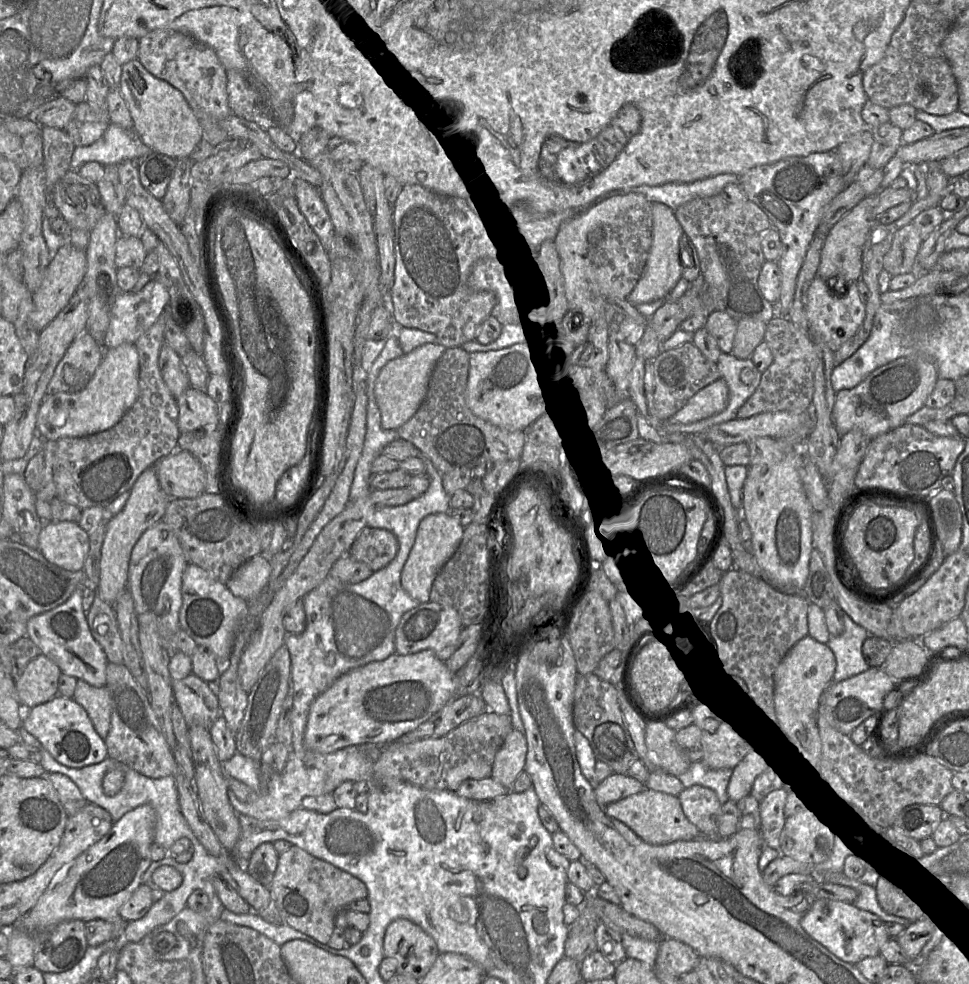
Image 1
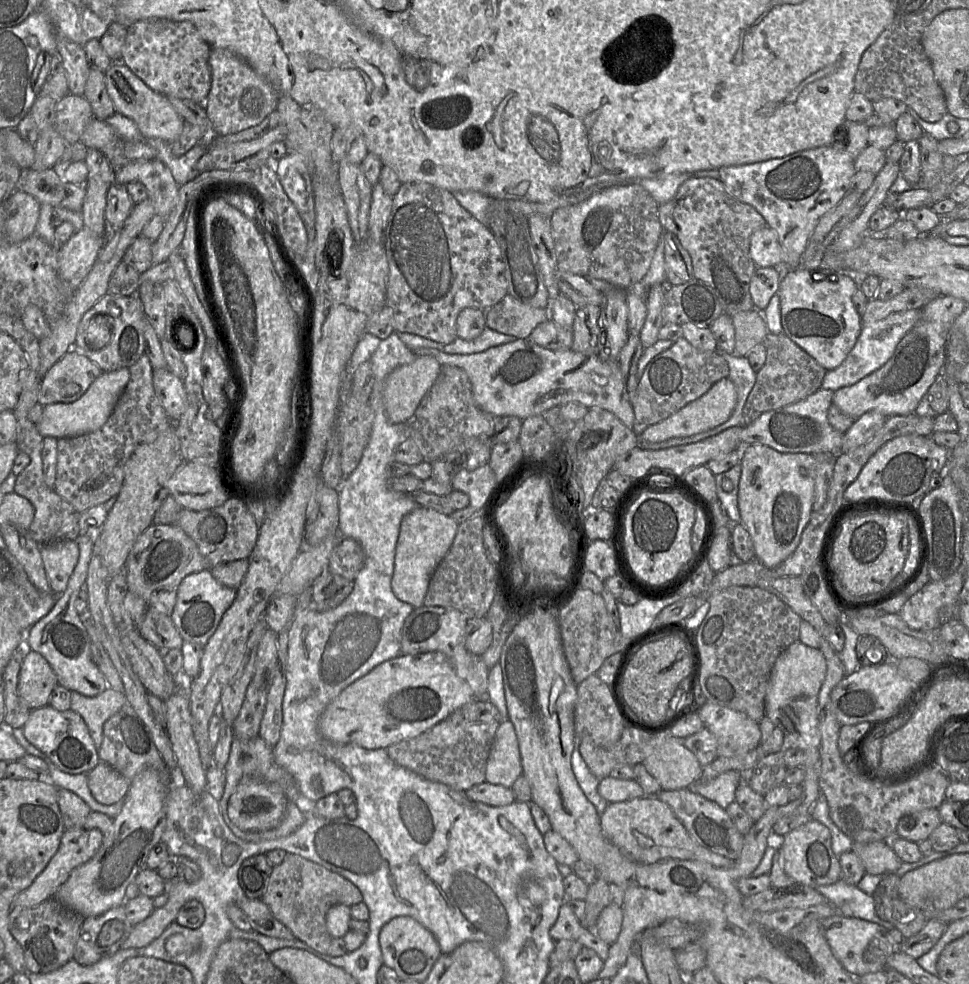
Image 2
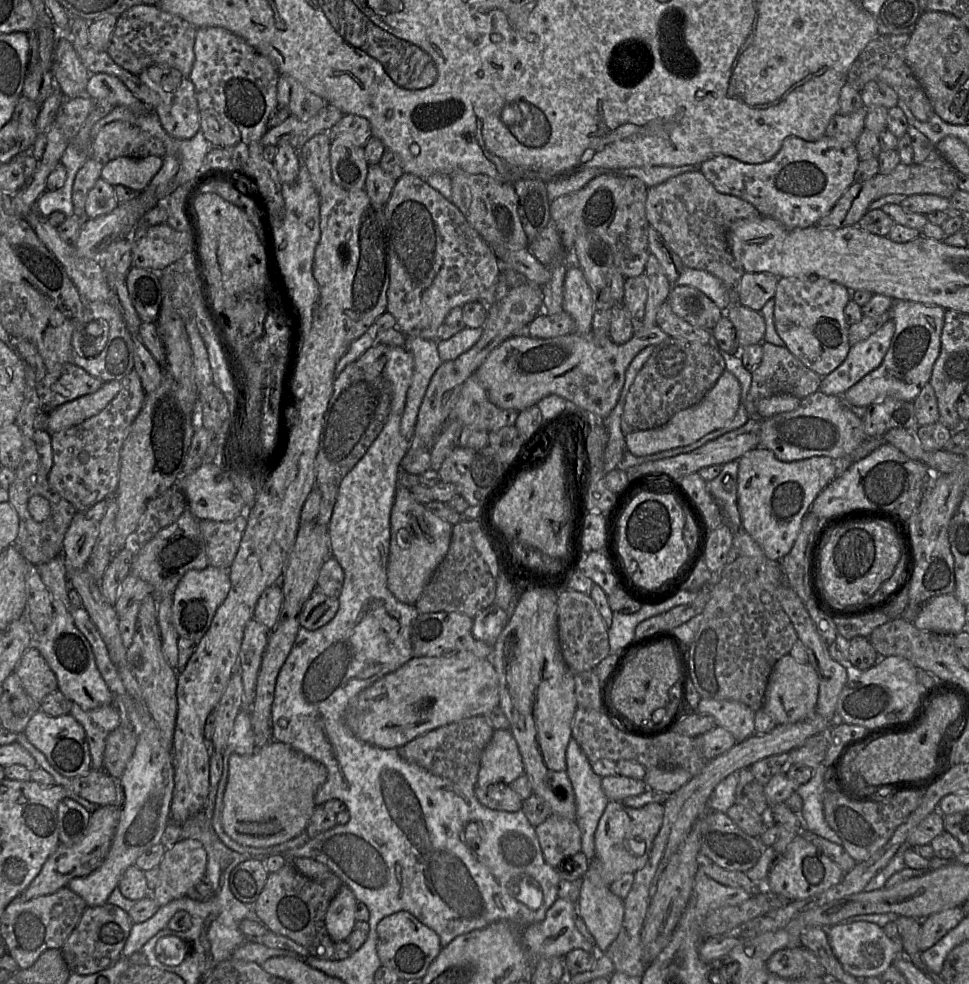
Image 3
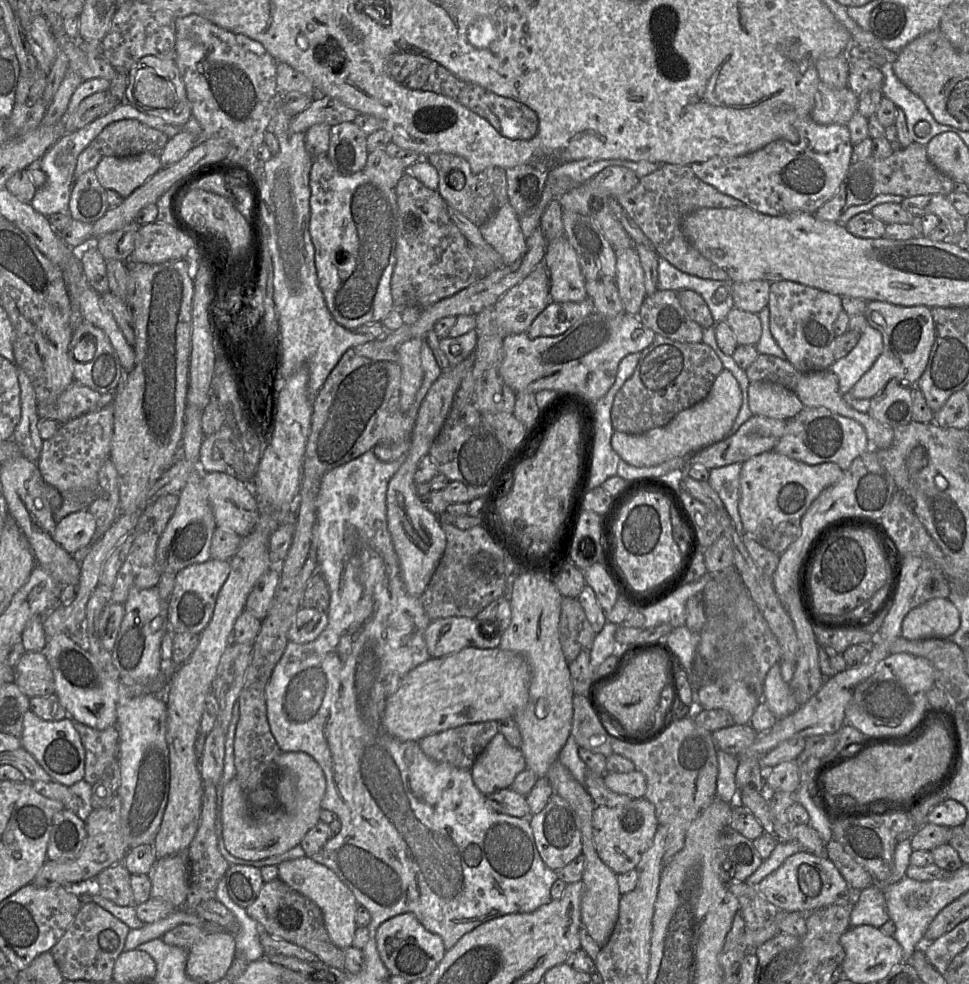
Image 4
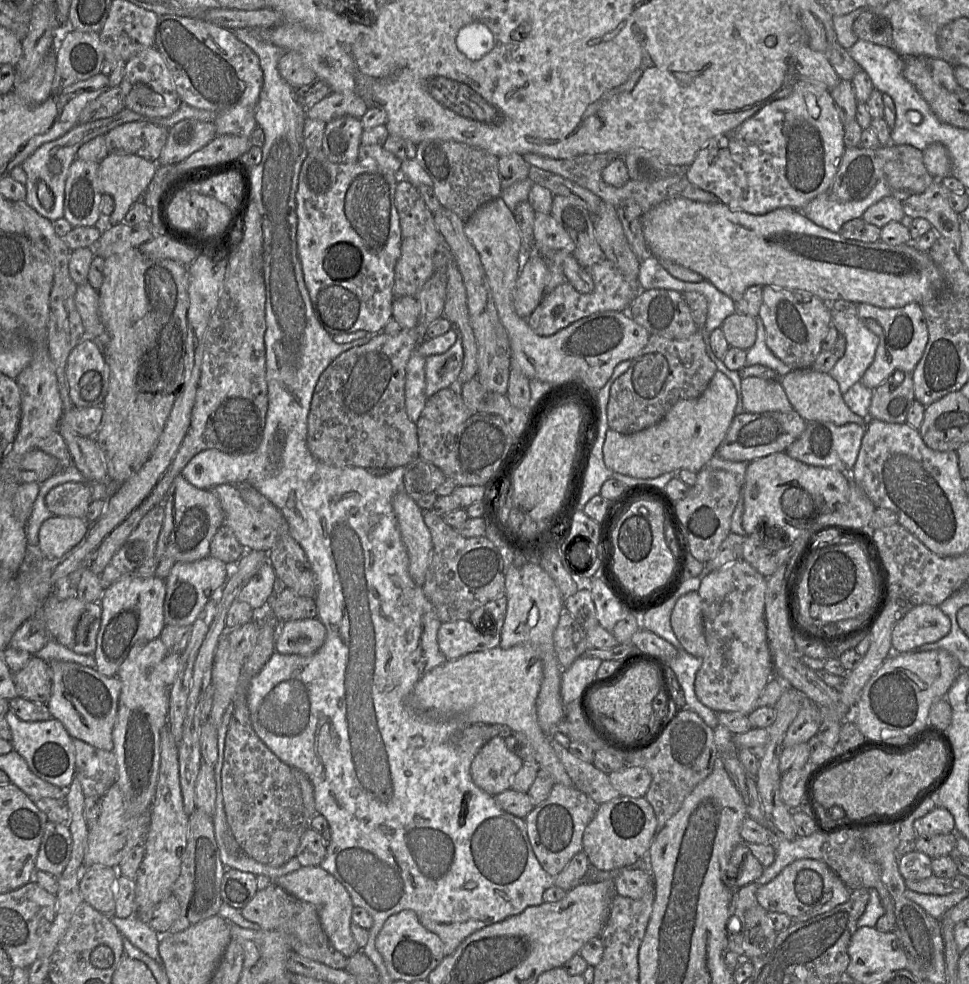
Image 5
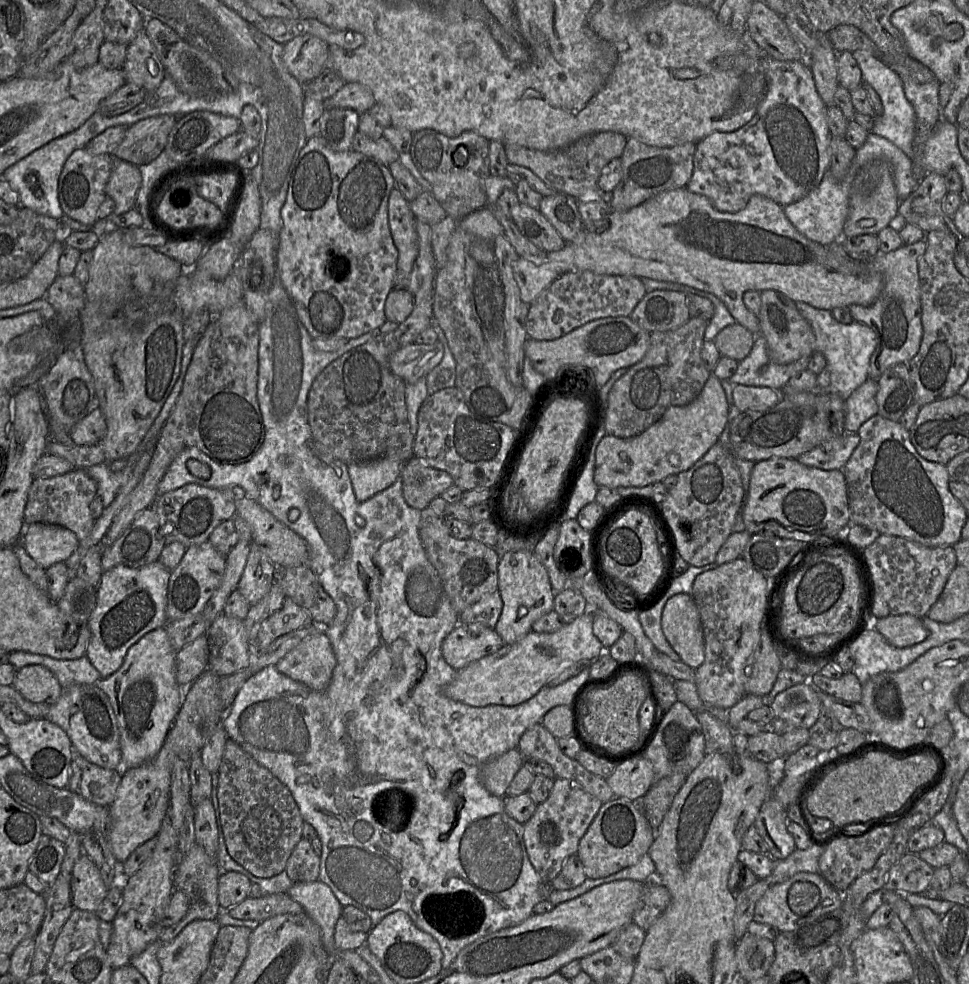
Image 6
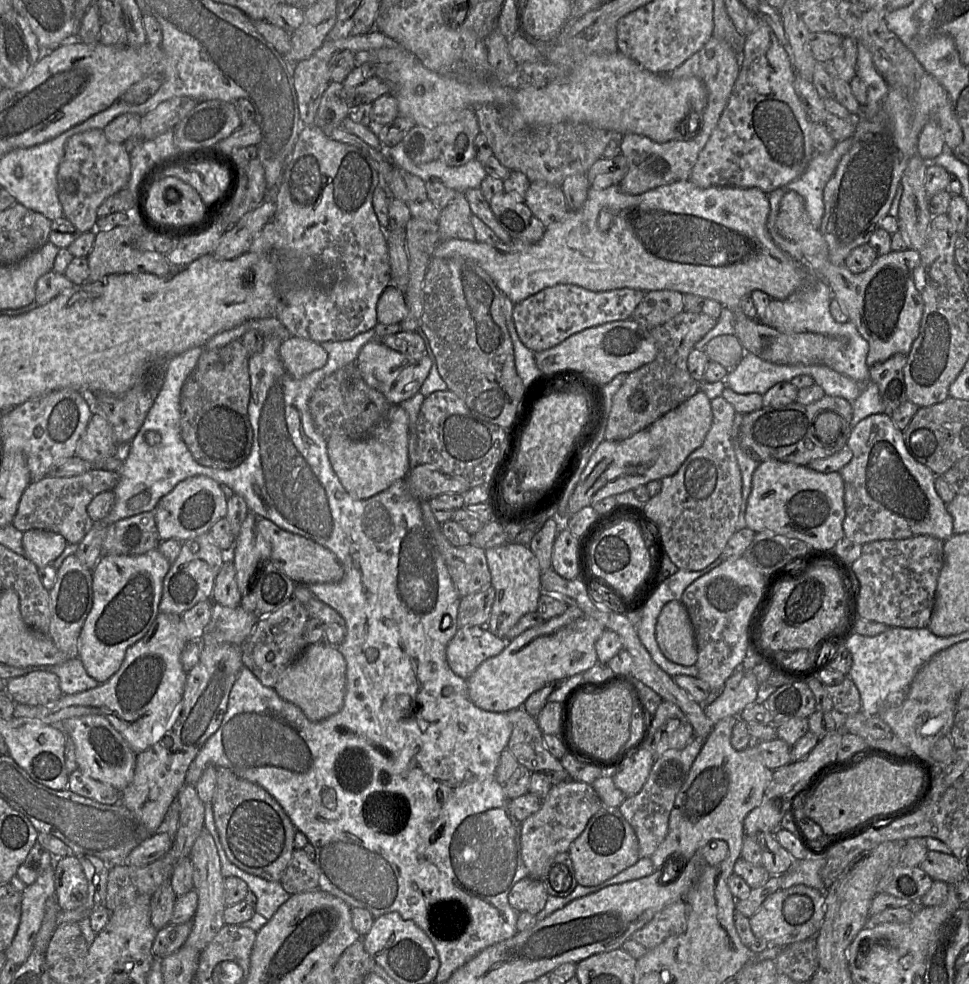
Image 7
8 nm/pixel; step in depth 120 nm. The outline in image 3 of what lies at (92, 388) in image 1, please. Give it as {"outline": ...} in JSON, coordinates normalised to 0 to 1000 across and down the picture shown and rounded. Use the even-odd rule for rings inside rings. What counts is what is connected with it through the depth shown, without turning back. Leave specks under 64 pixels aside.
{"outline":[[[125,386],[107,388],[99,398],[60,413],[50,421],[47,438],[55,441],[102,421],[121,401],[124,394]]]}

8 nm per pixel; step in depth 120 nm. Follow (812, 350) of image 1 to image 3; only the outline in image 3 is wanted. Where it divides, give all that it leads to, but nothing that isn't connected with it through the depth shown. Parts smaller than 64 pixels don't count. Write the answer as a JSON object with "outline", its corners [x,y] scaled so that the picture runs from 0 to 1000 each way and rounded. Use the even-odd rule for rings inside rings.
{"outline":[[[786,348],[785,350],[787,354],[786,367],[775,378],[775,392],[770,403],[770,418],[773,425],[783,425],[780,418],[780,411],[785,405],[801,400],[814,400],[827,407],[845,397],[848,387],[846,381],[832,373],[811,352],[800,352],[793,348]]]}

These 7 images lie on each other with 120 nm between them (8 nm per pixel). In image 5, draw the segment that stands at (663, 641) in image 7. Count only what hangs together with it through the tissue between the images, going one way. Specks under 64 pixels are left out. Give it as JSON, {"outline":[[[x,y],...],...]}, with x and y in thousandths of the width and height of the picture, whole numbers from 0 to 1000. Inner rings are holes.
{"outline":[[[719,601],[710,602],[699,610],[692,622],[691,633],[705,660],[719,669],[725,669],[730,654],[724,614]]]}

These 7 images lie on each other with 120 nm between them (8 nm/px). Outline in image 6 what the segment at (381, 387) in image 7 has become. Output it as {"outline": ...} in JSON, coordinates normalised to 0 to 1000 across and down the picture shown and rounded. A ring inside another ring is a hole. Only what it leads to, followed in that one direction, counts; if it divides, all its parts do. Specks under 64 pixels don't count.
{"outline":[[[454,347],[447,350],[421,350],[404,362],[402,373],[419,390],[428,389],[449,374],[457,361],[458,351]]]}

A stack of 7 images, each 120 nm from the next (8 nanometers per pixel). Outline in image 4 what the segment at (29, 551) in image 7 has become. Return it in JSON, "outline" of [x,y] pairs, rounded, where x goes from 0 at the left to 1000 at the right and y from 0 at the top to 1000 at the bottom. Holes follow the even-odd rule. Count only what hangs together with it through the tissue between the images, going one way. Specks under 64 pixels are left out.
{"outline":[[[90,517],[82,518],[58,530],[56,548],[73,564],[102,548],[99,547],[99,538],[100,528]]]}

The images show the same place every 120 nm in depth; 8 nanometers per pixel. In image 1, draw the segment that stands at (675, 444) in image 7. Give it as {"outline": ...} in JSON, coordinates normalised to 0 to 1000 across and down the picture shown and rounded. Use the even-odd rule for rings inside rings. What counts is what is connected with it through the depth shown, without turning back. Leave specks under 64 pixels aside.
{"outline":[[[740,385],[713,403],[687,430],[713,431],[732,425],[745,419],[751,411],[751,405],[749,388]]]}

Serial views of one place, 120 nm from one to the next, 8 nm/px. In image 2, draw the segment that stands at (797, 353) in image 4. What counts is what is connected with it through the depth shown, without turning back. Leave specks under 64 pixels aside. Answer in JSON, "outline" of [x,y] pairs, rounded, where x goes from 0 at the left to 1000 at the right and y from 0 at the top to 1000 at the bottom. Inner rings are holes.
{"outline":[[[822,272],[807,278],[802,299],[808,338],[853,377],[872,366],[889,337],[889,321],[879,307],[883,293],[884,288],[876,276]]]}

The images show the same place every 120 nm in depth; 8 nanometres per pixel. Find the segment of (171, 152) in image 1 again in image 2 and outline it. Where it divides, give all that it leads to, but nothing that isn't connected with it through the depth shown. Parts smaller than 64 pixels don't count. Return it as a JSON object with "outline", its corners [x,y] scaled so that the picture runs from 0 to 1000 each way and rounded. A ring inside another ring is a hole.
{"outline":[[[118,62],[107,74],[108,87],[112,99],[115,100],[119,113],[133,121],[141,128],[143,134],[149,140],[164,140],[172,145],[180,144],[189,132],[190,121],[182,114],[172,99],[168,96],[155,90],[143,78],[141,78],[128,64]]]}

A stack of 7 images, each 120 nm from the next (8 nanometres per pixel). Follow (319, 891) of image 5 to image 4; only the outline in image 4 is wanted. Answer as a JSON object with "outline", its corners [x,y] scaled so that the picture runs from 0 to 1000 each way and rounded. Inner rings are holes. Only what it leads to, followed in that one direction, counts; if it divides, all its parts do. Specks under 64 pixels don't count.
{"outline":[[[319,871],[293,875],[287,880],[287,893],[311,910],[322,915],[331,925],[337,949],[342,957],[352,965],[363,961],[368,939],[366,930],[369,918],[363,907],[335,879]]]}

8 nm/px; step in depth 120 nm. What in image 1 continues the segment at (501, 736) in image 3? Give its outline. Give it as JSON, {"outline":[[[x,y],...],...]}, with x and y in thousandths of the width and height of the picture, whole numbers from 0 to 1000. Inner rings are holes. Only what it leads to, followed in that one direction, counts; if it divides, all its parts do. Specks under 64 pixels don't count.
{"outline":[[[528,741],[512,765],[507,790],[526,802],[541,783],[544,767],[542,746]]]}

